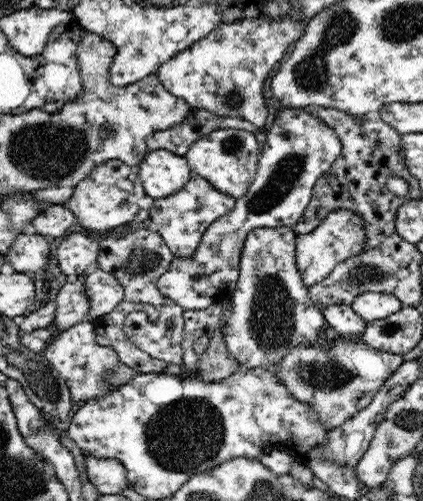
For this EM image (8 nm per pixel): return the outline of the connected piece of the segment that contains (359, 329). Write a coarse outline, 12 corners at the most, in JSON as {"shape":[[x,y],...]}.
{"shape":[[326,305],[327,326],[342,336],[360,338],[367,322],[351,305]]}

